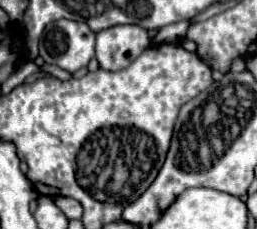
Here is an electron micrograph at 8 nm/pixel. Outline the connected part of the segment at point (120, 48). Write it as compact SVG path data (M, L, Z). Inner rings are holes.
M115 25L97 33L97 61L105 71L119 71L149 47L149 35L137 25Z

